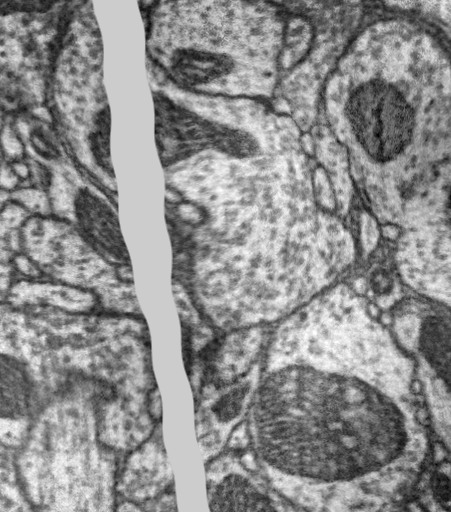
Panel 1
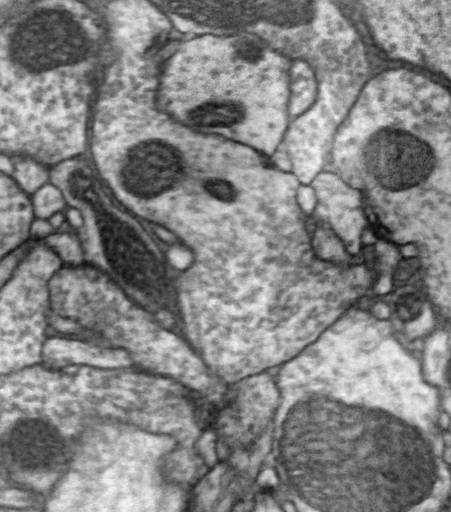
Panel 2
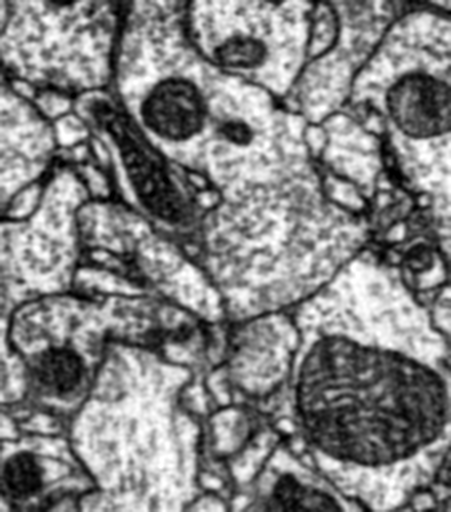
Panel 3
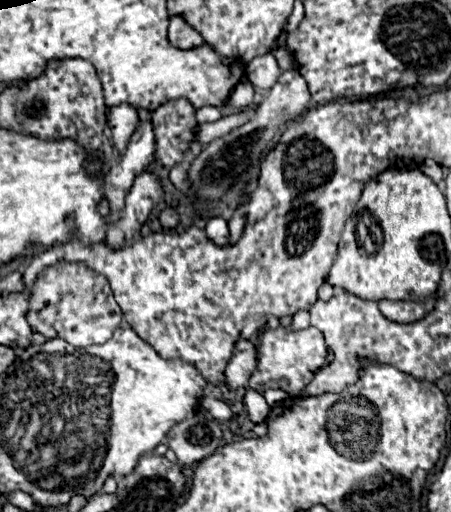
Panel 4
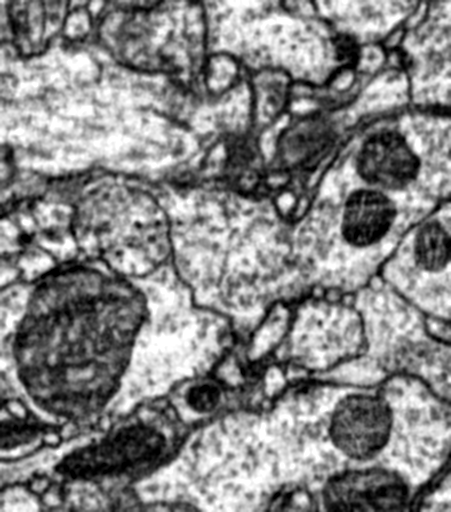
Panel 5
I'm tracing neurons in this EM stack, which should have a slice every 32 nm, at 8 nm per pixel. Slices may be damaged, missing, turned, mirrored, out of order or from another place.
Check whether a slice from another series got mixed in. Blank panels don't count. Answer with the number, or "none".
none

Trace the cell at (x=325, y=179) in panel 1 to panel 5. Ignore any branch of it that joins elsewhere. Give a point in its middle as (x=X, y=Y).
(x=269, y=336)

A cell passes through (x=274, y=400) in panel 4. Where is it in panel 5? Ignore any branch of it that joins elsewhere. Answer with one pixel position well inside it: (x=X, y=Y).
(x=293, y=373)

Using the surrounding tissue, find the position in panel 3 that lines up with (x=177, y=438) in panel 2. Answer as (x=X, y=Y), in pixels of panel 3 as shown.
(x=189, y=371)

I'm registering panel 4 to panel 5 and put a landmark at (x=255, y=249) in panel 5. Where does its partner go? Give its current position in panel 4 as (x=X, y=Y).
(x=199, y=291)

